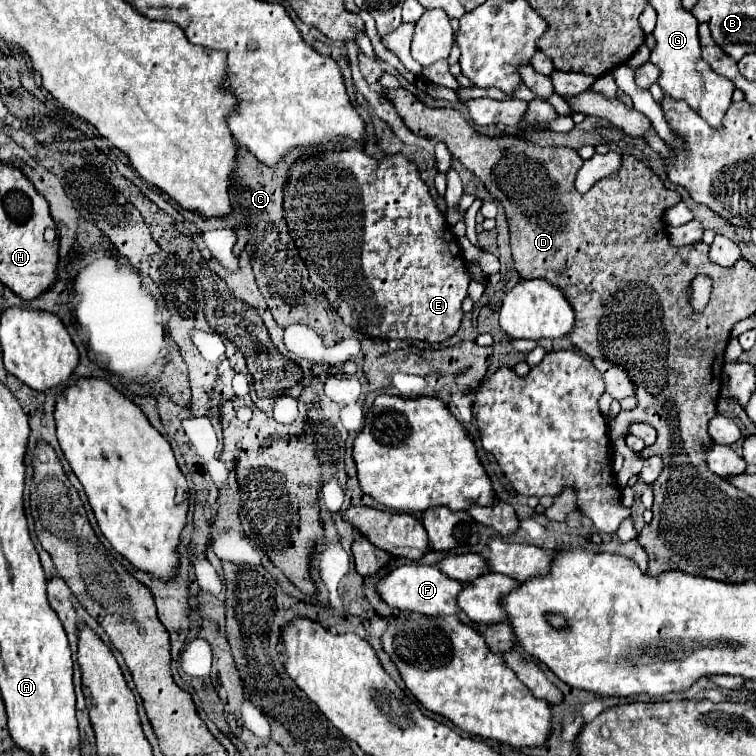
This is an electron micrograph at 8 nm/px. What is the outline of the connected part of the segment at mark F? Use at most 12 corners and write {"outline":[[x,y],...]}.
{"outline":[[404,564],[378,592],[394,608],[458,616],[464,590],[436,566]]}

